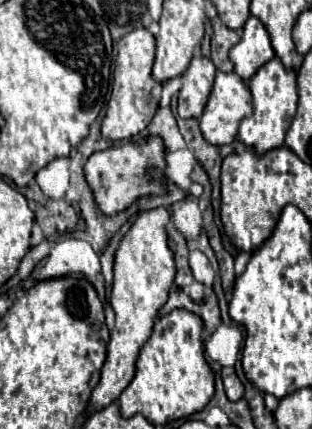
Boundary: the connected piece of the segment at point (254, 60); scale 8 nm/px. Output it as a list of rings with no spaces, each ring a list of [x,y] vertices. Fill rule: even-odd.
[[[250,17],[242,29],[240,41],[230,51],[234,73],[246,83],[272,57],[274,57],[274,49],[266,27],[260,23],[260,19]]]

